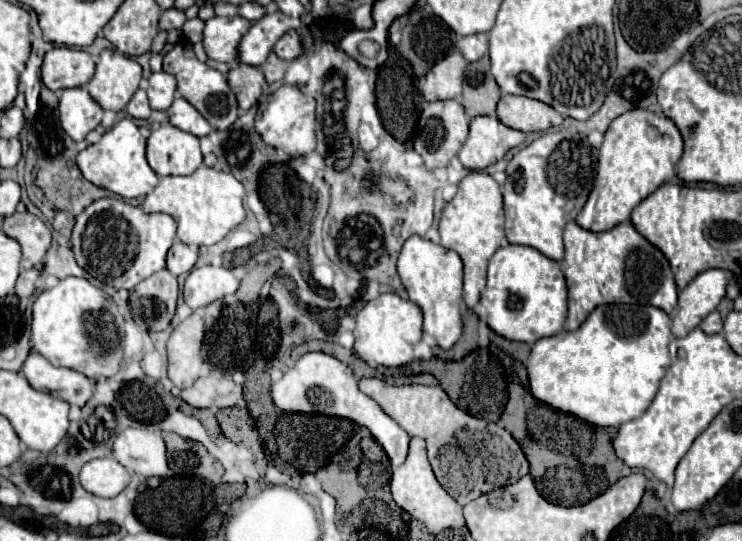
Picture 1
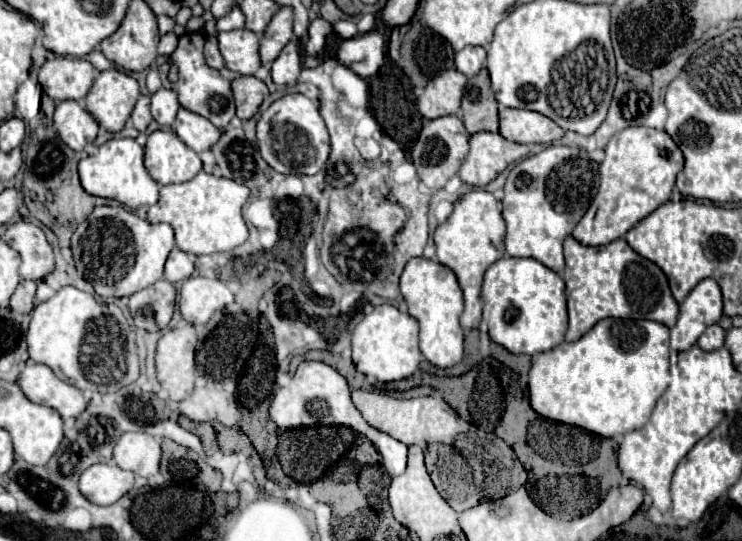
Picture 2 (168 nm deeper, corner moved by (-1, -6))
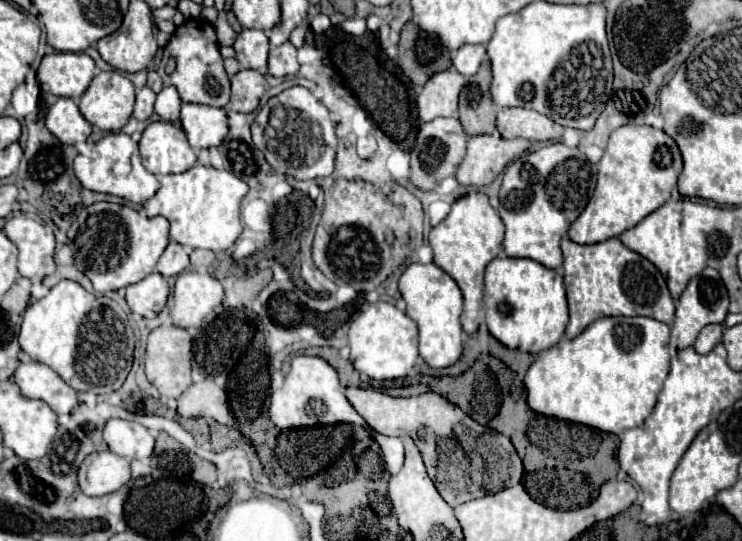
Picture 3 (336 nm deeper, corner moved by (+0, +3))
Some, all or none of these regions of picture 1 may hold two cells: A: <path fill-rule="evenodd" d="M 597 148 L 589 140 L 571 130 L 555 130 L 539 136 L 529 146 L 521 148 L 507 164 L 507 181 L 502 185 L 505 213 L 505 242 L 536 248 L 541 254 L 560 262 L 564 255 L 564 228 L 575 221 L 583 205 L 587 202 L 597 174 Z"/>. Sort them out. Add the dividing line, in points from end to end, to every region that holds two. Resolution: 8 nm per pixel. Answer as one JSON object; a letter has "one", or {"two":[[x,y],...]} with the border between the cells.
{"A":"one"}

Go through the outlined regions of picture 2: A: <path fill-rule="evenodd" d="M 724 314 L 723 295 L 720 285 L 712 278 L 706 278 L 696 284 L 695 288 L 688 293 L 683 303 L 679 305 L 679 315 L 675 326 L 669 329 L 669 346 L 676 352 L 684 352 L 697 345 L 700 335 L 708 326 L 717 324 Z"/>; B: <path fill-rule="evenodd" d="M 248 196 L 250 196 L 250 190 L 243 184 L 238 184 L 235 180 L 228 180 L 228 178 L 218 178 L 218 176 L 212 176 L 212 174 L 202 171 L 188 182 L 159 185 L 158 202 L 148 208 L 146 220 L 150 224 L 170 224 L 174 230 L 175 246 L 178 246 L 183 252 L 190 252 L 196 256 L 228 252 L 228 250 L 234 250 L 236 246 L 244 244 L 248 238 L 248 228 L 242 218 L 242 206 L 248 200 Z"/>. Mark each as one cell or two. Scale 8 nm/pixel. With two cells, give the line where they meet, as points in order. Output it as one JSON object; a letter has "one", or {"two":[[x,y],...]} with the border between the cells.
{"A":"one","B":"one"}

